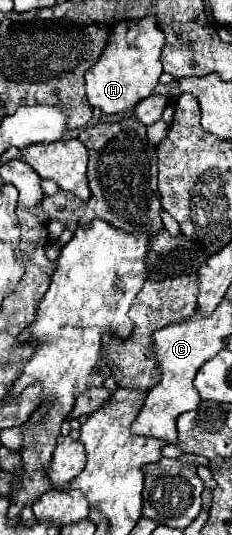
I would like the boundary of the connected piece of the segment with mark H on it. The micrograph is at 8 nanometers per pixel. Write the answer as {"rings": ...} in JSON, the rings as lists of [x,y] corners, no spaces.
{"rings":[[[153,16],[141,20],[123,20],[113,26],[109,44],[99,58],[99,62],[85,74],[87,100],[93,108],[99,108],[103,114],[121,114],[133,112],[133,108],[147,96],[153,94],[153,88],[159,84],[161,68],[161,48],[165,44],[163,32],[157,28]]]}

